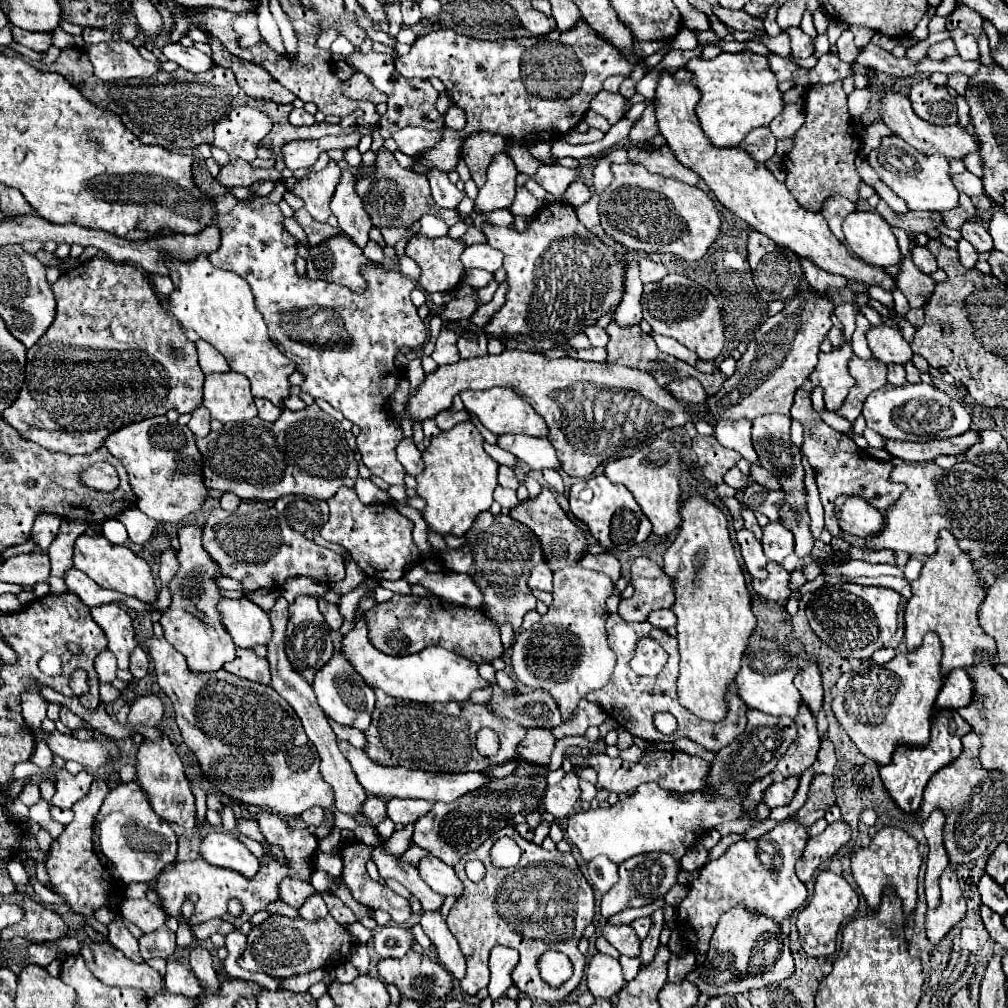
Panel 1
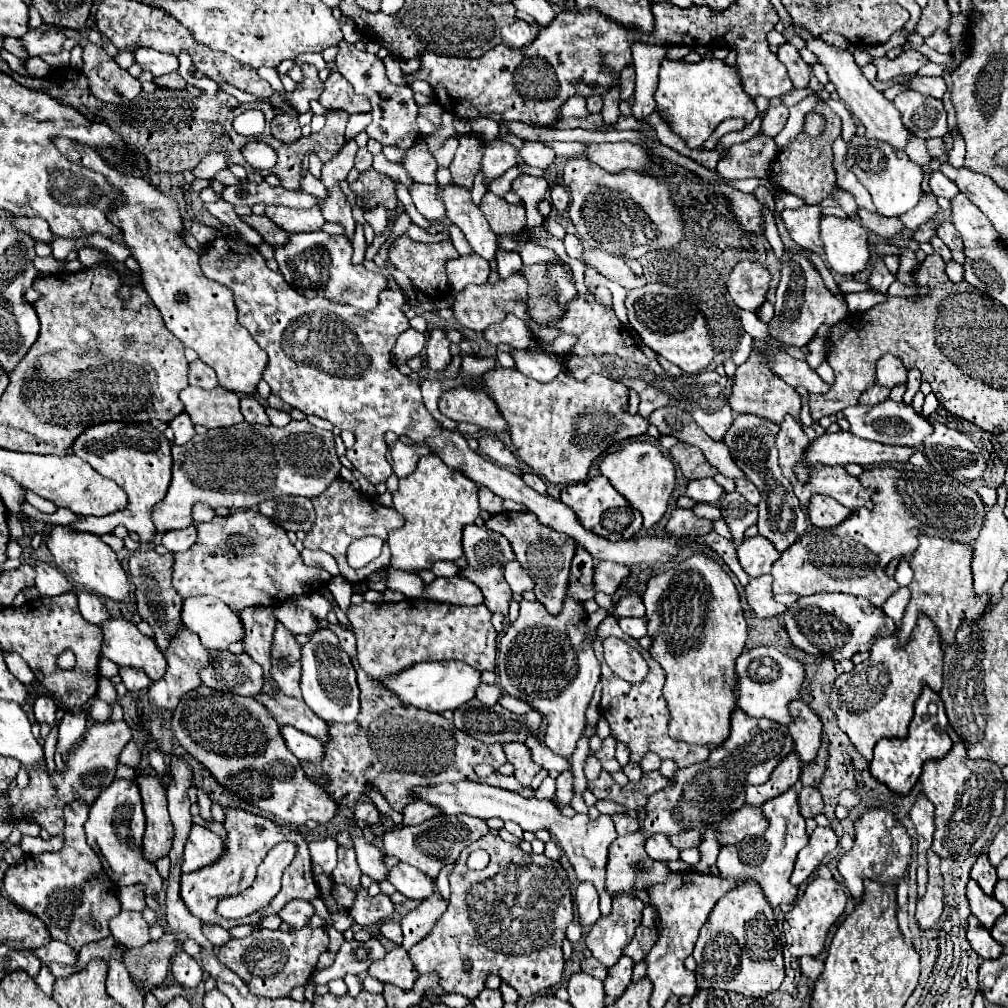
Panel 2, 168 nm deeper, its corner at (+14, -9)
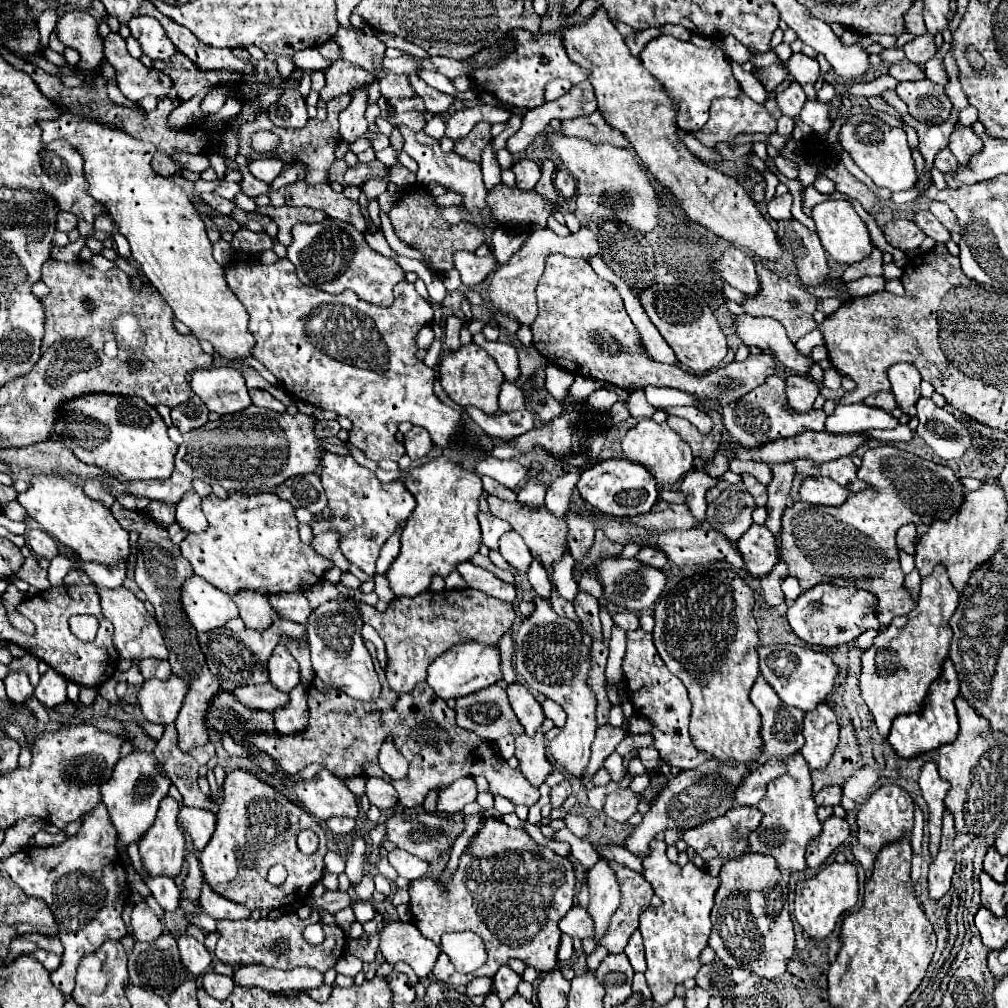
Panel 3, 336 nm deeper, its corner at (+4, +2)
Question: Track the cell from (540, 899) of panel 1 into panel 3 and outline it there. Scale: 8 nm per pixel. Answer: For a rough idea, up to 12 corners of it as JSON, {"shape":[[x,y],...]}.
{"shape":[[487,819],[443,897],[411,883],[423,937],[473,931],[487,963],[433,975],[453,987],[511,957],[559,963],[573,907],[569,857]]}

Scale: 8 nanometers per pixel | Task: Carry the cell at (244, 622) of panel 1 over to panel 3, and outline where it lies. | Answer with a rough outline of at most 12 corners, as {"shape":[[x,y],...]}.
{"shape":[[197,575],[181,601],[197,631],[239,617],[235,601]]}

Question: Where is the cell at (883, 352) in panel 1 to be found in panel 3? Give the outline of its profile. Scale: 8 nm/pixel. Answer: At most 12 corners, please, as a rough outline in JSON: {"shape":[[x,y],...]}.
{"shape":[[911,363],[889,367],[893,395],[913,417],[921,397],[919,371]]}

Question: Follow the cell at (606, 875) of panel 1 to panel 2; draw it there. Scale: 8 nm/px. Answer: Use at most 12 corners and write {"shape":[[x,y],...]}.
{"shape":[[579,884],[575,906],[581,926],[593,926],[599,898],[593,884]]}

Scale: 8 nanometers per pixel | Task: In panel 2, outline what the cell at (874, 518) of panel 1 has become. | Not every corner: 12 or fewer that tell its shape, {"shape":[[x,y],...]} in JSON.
{"shape":[[815,494],[807,514],[815,526],[837,526],[849,510],[835,498]]}

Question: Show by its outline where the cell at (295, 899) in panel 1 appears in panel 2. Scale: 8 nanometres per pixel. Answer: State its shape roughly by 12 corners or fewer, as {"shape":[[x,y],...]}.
{"shape":[[289,902],[279,918],[293,928],[305,928],[315,908],[311,902]]}

